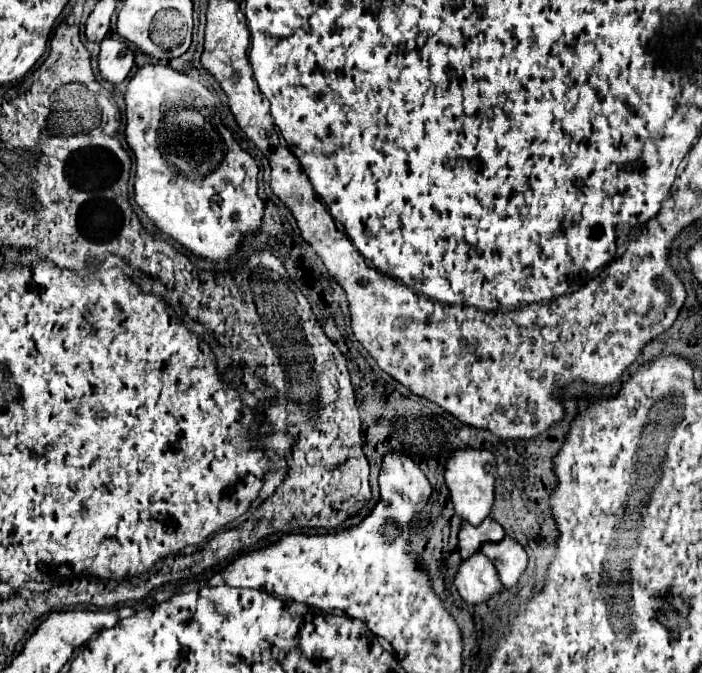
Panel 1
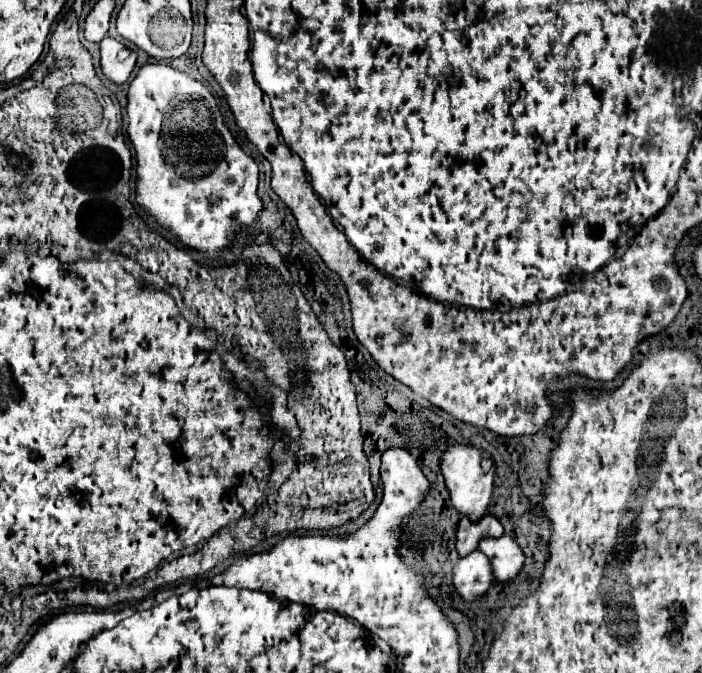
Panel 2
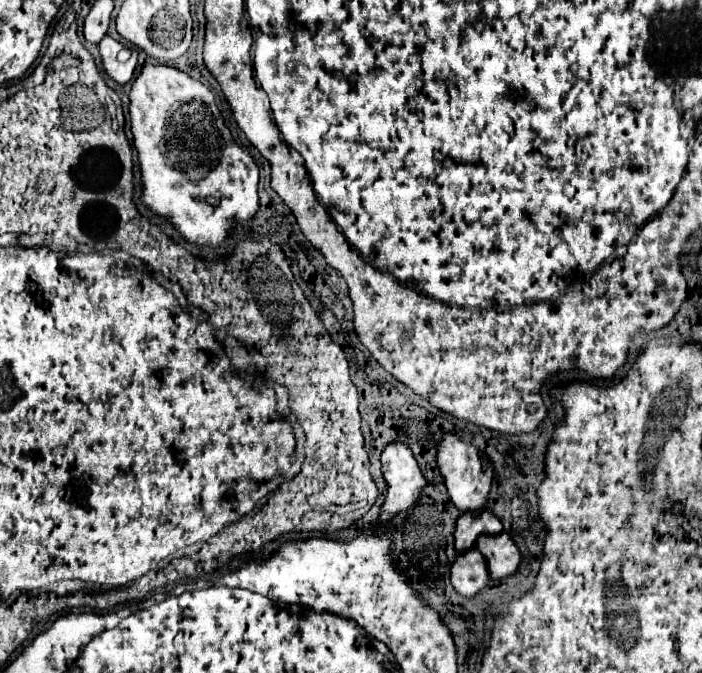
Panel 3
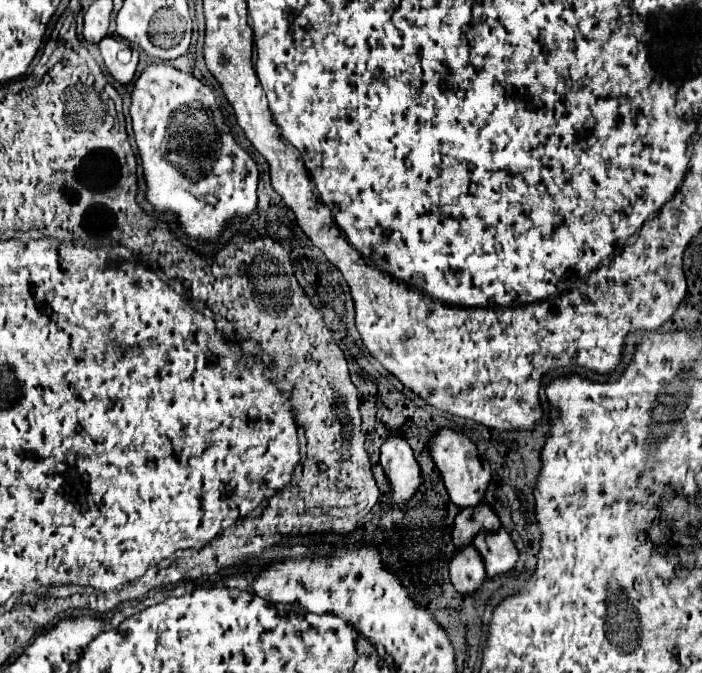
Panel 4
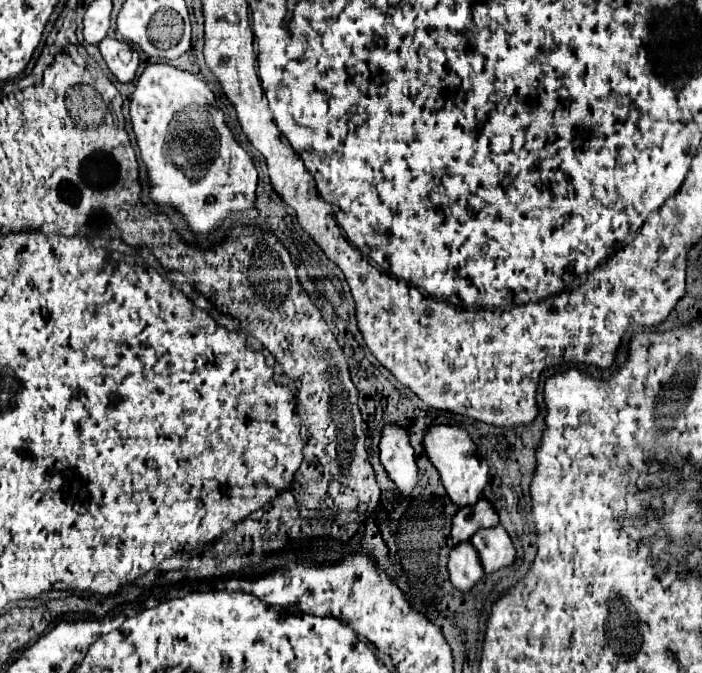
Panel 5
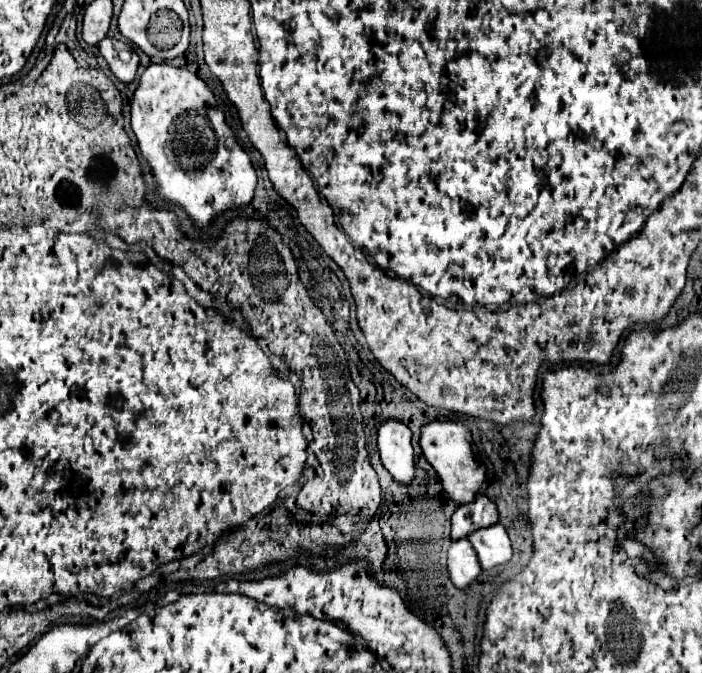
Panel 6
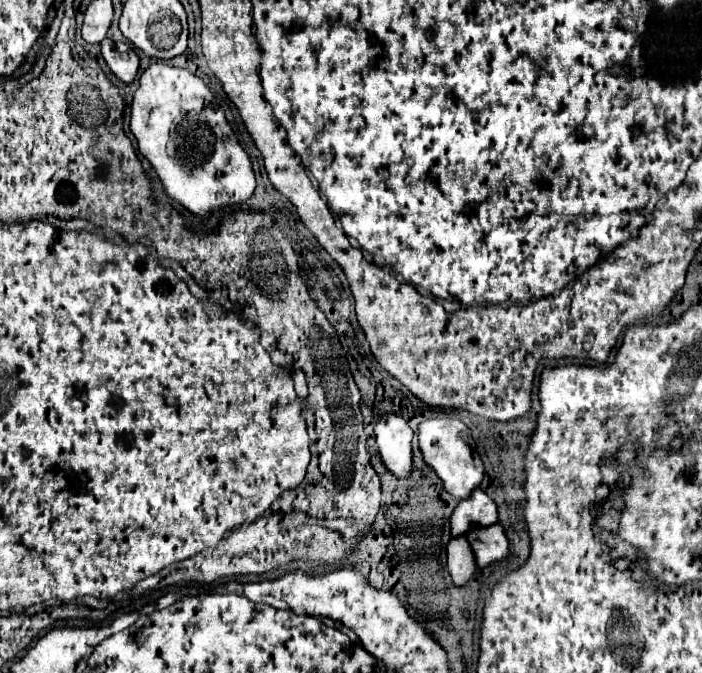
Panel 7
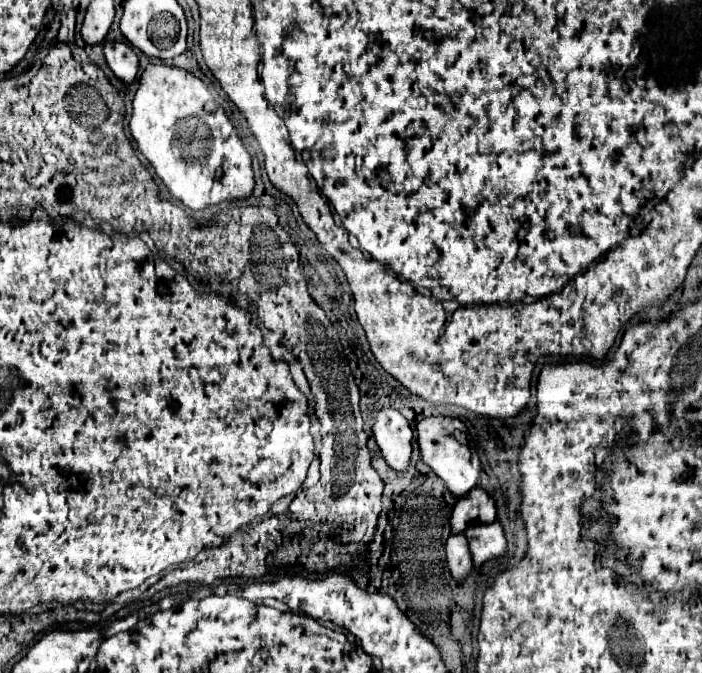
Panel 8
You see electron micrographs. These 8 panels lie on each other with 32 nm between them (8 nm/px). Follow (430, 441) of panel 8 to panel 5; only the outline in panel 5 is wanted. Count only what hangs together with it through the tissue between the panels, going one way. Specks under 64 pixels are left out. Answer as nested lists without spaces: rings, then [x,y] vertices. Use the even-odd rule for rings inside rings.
[[[434,424],[424,432],[422,446],[424,446],[428,460],[438,470],[440,480],[450,500],[458,506],[476,504],[476,500],[482,496],[484,486],[488,484],[488,464],[482,458],[478,458],[476,446],[468,430],[462,426],[452,426],[452,424]]]

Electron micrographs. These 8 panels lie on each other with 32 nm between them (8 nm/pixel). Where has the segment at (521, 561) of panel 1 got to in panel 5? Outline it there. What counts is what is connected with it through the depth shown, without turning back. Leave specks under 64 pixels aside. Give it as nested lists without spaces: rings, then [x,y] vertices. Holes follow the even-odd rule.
[[[502,524],[494,528],[482,528],[470,538],[472,546],[476,548],[484,572],[494,572],[502,566],[508,566],[514,562],[516,552],[512,546],[512,540]]]

